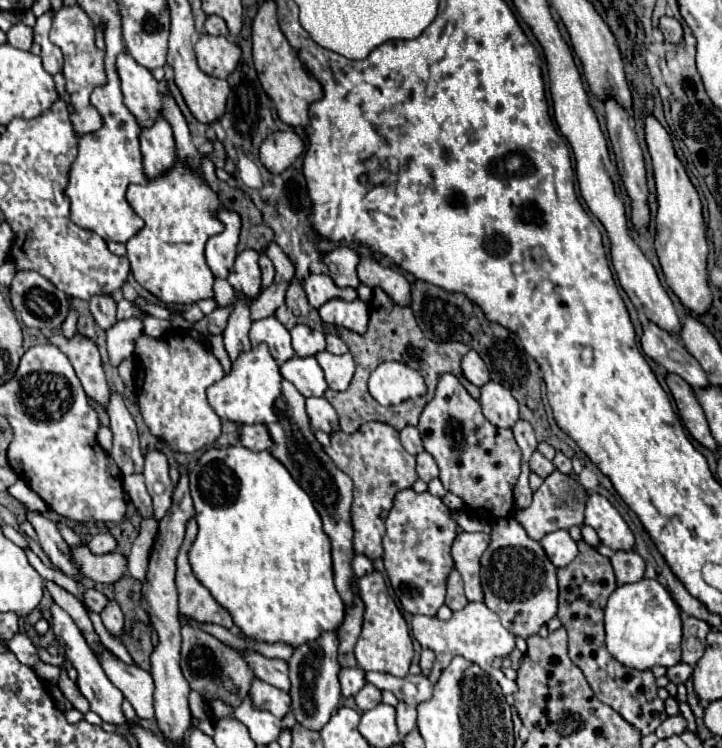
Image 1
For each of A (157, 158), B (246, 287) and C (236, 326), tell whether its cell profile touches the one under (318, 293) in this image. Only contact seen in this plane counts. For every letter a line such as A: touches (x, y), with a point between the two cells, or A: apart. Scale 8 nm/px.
A: apart
B: apart
C: apart

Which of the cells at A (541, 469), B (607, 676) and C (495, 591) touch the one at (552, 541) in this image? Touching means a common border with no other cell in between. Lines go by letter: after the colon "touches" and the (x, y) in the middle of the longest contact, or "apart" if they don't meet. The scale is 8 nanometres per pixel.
A: apart
B: touches (573, 559)
C: touches (547, 555)

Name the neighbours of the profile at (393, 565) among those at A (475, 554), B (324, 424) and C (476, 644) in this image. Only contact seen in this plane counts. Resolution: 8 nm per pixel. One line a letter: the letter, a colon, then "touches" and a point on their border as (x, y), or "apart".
A: touches (451, 547)
B: apart
C: touches (424, 614)

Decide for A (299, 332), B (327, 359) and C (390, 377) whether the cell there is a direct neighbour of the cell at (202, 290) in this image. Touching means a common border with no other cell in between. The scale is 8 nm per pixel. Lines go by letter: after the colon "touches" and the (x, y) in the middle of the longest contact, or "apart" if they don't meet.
A: apart
B: apart
C: apart

